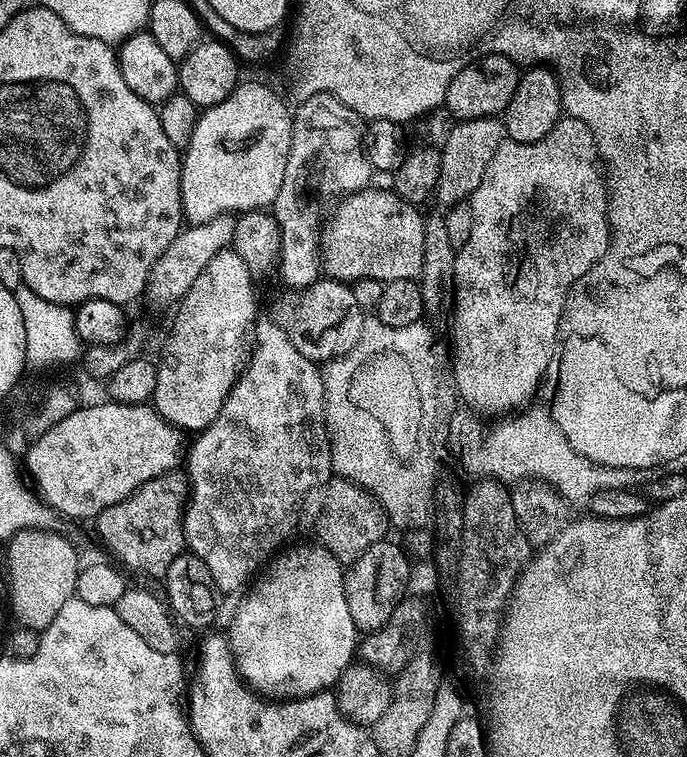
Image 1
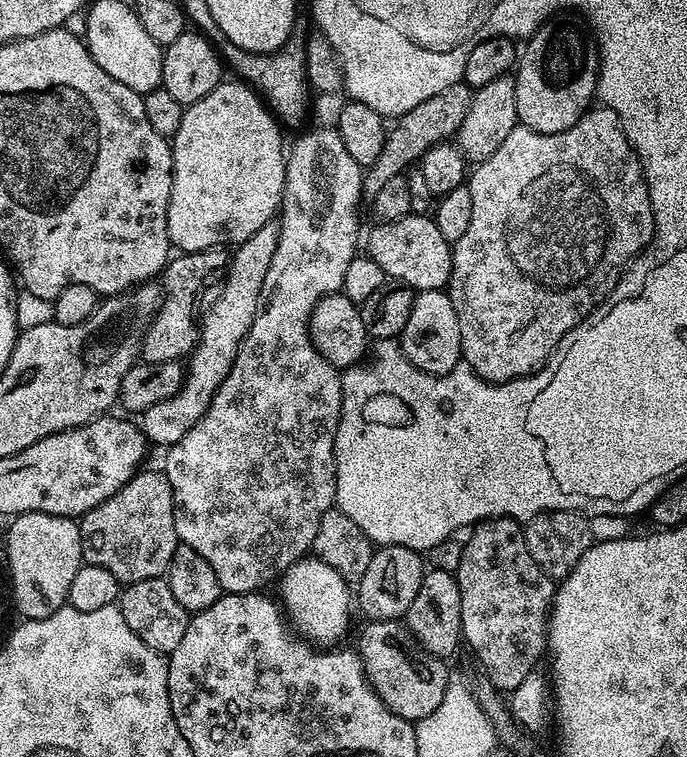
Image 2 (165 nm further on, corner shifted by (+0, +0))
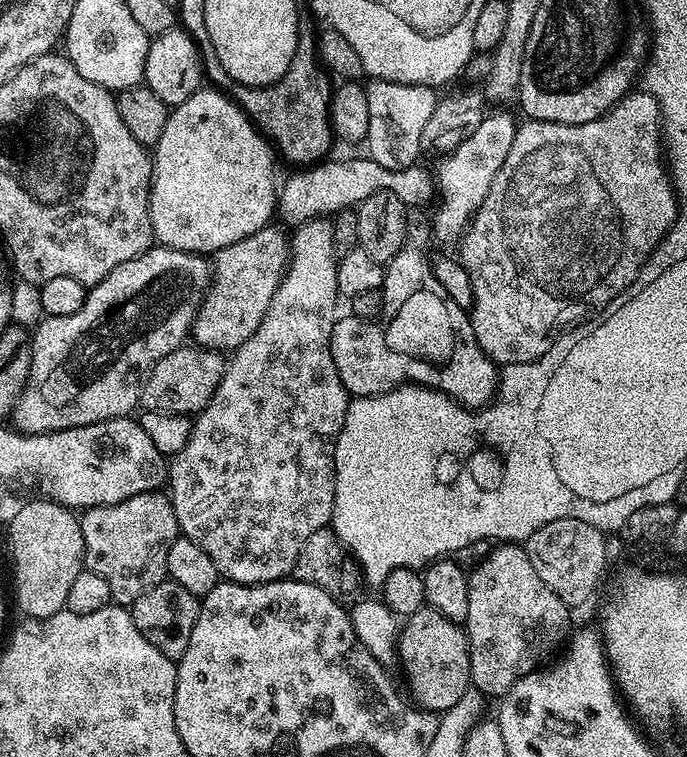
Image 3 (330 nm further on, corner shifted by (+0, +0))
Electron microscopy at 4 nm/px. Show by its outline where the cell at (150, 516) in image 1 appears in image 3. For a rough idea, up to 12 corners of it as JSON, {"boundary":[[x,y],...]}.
{"boundary":[[163,491],[79,517],[84,568],[132,605],[181,535]]}

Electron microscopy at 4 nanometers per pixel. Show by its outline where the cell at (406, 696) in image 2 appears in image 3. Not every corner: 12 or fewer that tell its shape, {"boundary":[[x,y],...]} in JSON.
{"boundary":[[419,608],[399,660],[425,712],[444,713],[472,682],[465,629]]}

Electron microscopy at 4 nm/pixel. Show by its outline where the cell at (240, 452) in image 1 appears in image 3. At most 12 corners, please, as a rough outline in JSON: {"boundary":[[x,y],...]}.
{"boundary":[[331,219],[166,468],[234,584],[332,523],[350,403]]}

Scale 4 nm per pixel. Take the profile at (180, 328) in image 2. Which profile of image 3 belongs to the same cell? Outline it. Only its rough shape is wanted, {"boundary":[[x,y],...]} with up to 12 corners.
{"boundary":[[272,226],[219,248],[192,321],[231,354],[258,330],[289,259]]}

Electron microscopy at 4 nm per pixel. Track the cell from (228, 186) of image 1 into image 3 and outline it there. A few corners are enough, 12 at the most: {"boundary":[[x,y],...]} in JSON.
{"boundary":[[231,95],[169,111],[148,199],[163,247],[273,219],[274,148]]}

